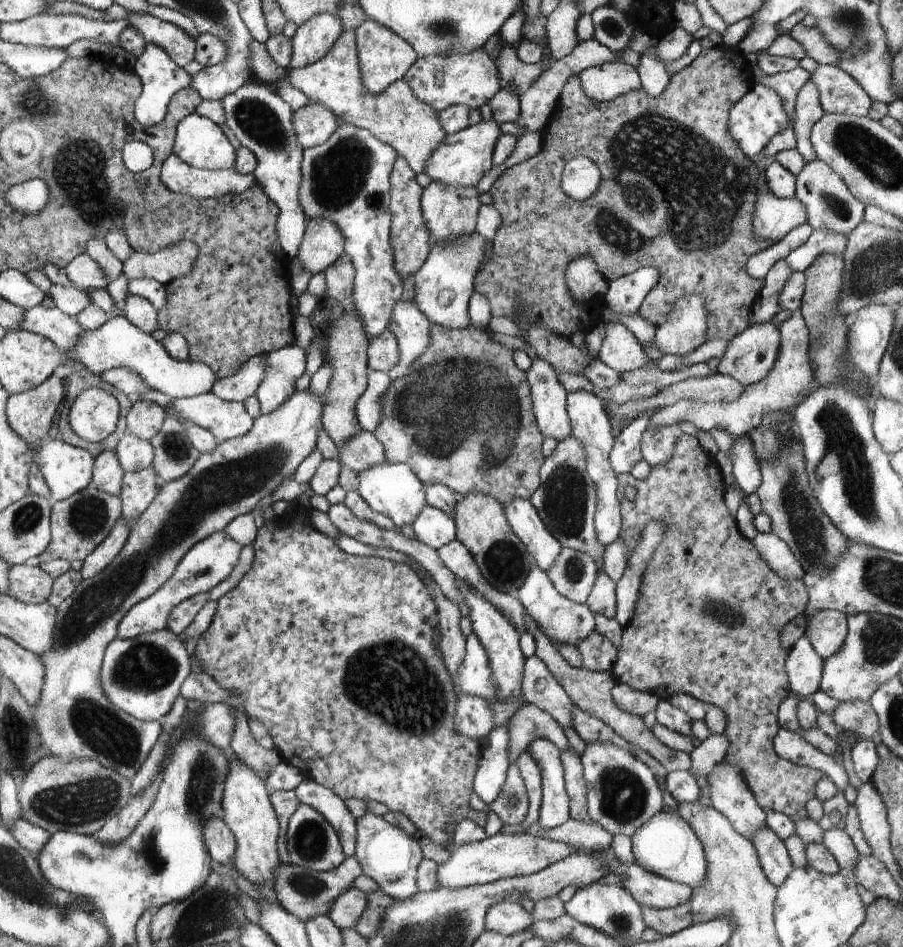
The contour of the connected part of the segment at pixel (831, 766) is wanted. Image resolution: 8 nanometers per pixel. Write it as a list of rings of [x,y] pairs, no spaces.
[[[780,729],[772,744],[780,758],[789,760],[798,766],[805,766],[818,770],[818,772],[824,772],[842,792],[845,792],[847,786],[850,785],[848,774],[841,762],[836,762],[831,756],[826,756],[820,750],[816,750],[812,744],[808,744],[796,732]]]

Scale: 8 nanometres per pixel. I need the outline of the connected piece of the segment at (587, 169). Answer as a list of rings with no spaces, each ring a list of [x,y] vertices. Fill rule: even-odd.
[[[578,157],[570,160],[561,178],[562,190],[577,201],[592,198],[602,182],[601,172],[592,158]]]

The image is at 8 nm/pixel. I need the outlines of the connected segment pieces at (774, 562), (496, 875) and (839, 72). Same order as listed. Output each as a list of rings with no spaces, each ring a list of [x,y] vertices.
[[[758,533],[751,541],[758,550],[760,558],[780,578],[786,578],[786,580],[802,580],[804,578],[805,572],[798,564],[798,560],[794,558],[792,550],[774,533]]]
[[[498,832],[493,836],[484,838],[482,842],[470,842],[470,844],[452,844],[452,854],[448,862],[437,864],[436,884],[439,888],[468,888],[476,884],[486,884],[504,878],[526,876],[535,872],[540,872],[572,852],[580,852],[564,842],[548,840],[548,838],[538,838],[532,834],[505,835]]]
[[[820,65],[810,75],[810,82],[820,94],[825,114],[866,117],[872,106],[873,100],[864,88],[840,67]]]

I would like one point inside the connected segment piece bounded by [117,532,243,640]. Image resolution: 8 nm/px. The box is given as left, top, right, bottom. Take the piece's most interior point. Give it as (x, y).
(207, 563)

